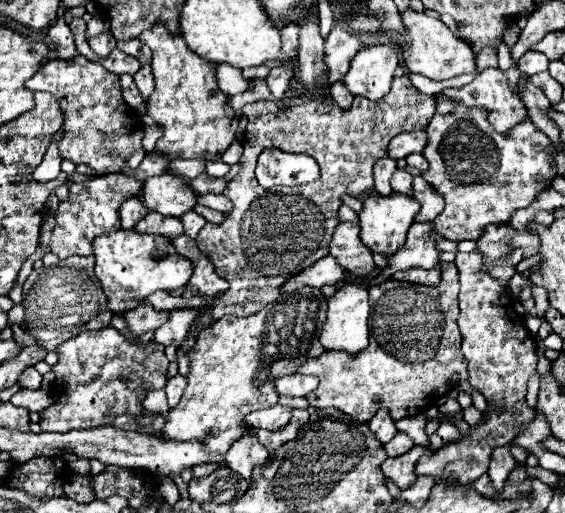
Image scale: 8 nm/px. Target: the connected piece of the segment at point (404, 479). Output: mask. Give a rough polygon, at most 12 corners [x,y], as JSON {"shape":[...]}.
{"shape":[[414,446],[402,456],[386,458],[384,476],[398,488],[408,488],[416,480],[414,464],[424,446]]}

